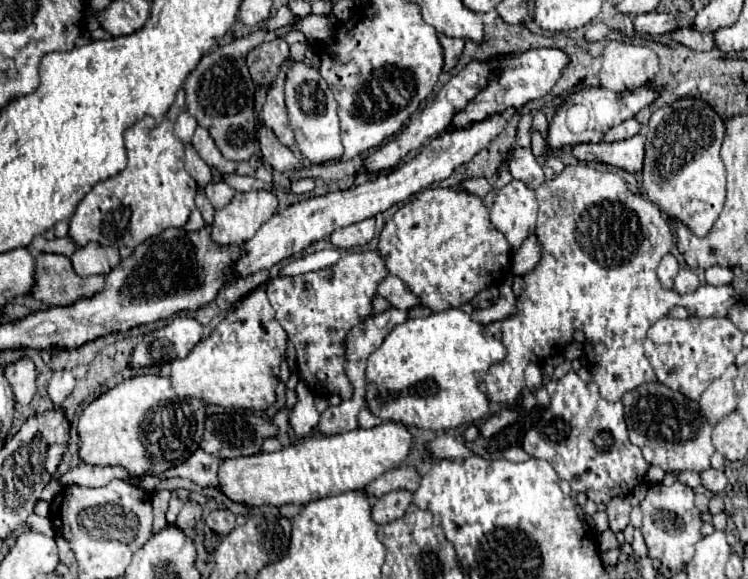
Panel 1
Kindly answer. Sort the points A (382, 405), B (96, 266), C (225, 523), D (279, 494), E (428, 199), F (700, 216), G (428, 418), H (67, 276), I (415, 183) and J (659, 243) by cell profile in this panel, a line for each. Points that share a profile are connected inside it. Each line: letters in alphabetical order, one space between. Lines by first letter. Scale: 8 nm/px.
A G
B
C
D
E
F
H
I
J

